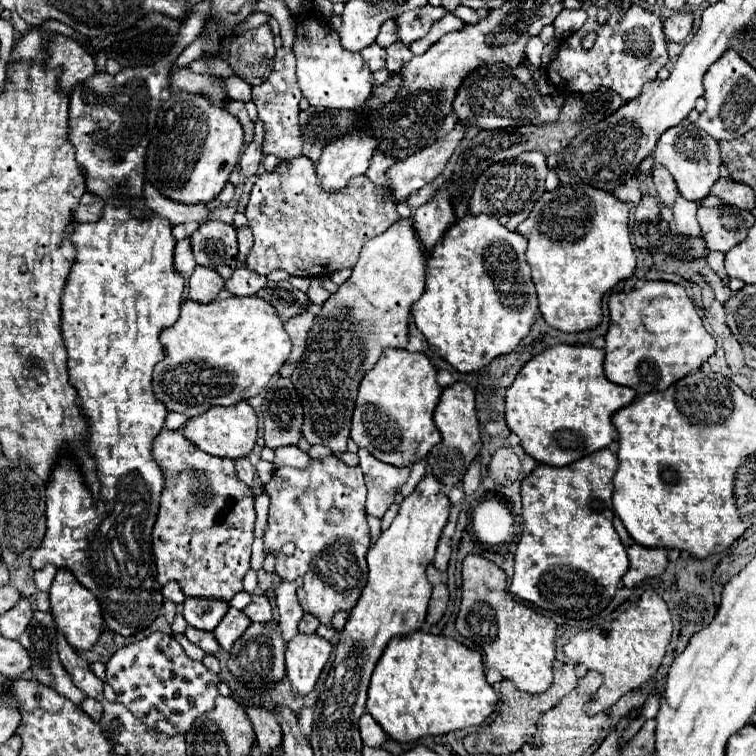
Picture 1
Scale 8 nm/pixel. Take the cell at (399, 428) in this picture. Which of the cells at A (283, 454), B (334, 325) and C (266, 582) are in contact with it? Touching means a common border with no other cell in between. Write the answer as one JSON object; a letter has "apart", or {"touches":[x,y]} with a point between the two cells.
{"A":"apart","B":{"touches":[362,379]},"C":"apart"}

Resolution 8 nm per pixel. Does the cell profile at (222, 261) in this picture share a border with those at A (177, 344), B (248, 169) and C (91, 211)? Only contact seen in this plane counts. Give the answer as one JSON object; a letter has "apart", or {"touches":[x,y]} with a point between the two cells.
{"A":"apart","B":"apart","C":"apart"}

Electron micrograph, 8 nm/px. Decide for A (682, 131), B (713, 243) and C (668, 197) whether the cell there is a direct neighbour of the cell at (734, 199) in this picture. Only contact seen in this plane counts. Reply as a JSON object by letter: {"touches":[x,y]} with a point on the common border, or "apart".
{"A":{"touches":[712,185]},"B":{"touches":[737,207]},"C":"apart"}

